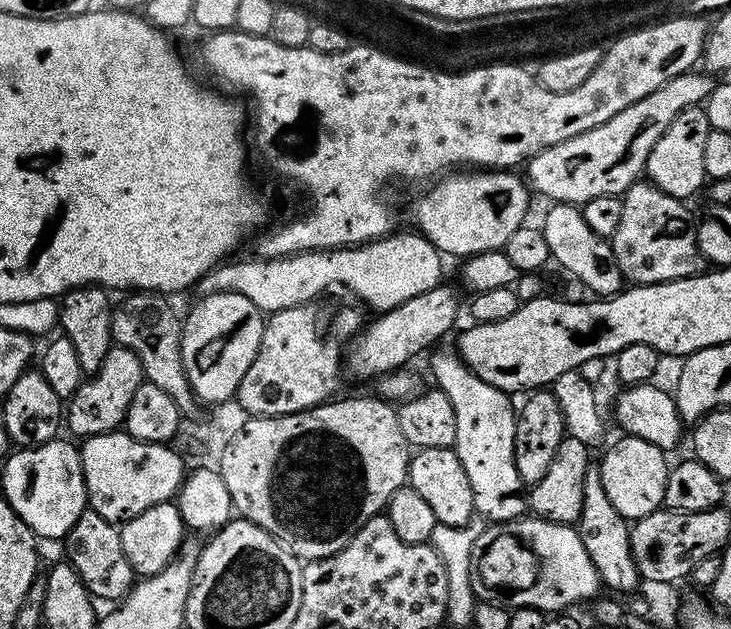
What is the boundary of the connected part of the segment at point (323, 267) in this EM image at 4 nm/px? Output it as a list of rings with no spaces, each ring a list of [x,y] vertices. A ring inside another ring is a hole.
[[[415,231],[412,232],[404,232],[401,236],[389,234],[383,236],[381,240],[369,240],[367,244],[331,250],[297,252],[290,256],[255,258],[256,260],[233,259],[231,262],[221,262],[196,283],[194,292],[197,297],[209,296],[215,292],[243,294],[244,297],[250,298],[250,302],[254,302],[254,306],[258,306],[261,312],[271,314],[283,308],[293,308],[299,304],[315,301],[319,297],[316,296],[319,292],[324,292],[327,288],[334,287],[335,284],[341,284],[342,287],[349,288],[358,299],[365,300],[370,307],[378,308],[376,310],[386,313],[392,308],[398,307],[399,304],[406,303],[415,295],[420,295],[439,285],[442,280],[440,278],[440,259],[442,259],[440,249],[434,247],[424,236]]]

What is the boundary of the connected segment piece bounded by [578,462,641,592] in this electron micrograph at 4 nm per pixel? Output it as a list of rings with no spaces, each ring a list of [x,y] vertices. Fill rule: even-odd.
[[[589,463],[586,470],[586,482],[582,489],[582,514],[578,521],[578,531],[582,538],[582,546],[590,554],[590,562],[600,575],[601,585],[605,589],[613,588],[616,592],[632,592],[636,584],[641,583],[640,572],[630,550],[630,524],[610,503],[606,490],[602,487],[599,463]]]

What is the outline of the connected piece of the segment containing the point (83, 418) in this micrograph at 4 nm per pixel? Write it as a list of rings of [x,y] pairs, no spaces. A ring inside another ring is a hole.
[[[112,347],[102,358],[102,366],[91,373],[70,397],[66,404],[66,428],[79,438],[97,436],[117,431],[126,418],[126,410],[130,410],[130,398],[140,384],[145,383],[142,362],[129,348]]]

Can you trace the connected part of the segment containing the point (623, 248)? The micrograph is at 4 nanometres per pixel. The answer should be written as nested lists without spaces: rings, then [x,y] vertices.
[[[648,182],[631,184],[622,193],[620,205],[622,206],[622,218],[618,218],[618,230],[610,237],[610,243],[614,250],[614,258],[618,262],[618,270],[623,274],[625,281],[637,284],[661,284],[678,278],[690,278],[699,272],[705,271],[706,261],[700,252],[696,241],[696,233],[684,221],[684,216],[676,212],[680,208],[681,201],[677,197],[666,194],[661,188]]]

